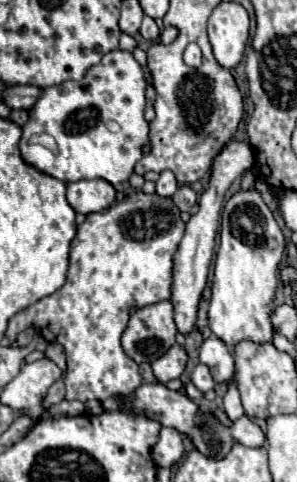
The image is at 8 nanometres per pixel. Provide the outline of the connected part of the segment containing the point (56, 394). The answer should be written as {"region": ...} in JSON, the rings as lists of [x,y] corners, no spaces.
{"region":[[[58,380],[58,382],[48,390],[48,394],[46,394],[44,402],[42,402],[42,408],[46,410],[46,408],[50,408],[50,406],[58,404],[58,402],[62,400],[62,394],[64,394],[64,382],[62,382],[62,380]]]}

